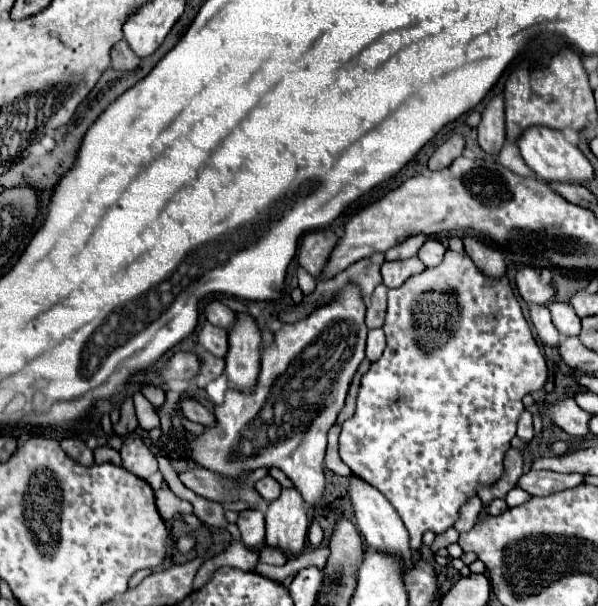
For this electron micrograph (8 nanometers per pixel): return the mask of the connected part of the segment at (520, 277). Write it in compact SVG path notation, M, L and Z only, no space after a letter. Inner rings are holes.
M522 267L516 273L516 287L522 299L530 305L546 305L556 295L556 287L552 283L542 283L538 271L534 271L532 267Z

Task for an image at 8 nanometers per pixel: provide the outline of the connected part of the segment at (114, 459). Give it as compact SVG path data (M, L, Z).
M102 445L102 447L96 447L94 449L94 457L96 457L96 463L112 463L112 465L118 465L118 451L108 447L108 445Z

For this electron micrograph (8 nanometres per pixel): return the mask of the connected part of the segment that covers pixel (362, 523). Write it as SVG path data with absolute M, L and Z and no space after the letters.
M350 475L348 477L348 495L352 501L352 509L354 509L354 517L356 517L356 525L360 529L360 533L366 539L366 545L374 551L386 551L386 553L396 553L402 559L410 561L410 547L408 547L408 531L402 523L402 519L398 517L398 513L394 511L394 507L390 505L388 499L384 499L384 495L372 487L370 483L366 483L364 479Z

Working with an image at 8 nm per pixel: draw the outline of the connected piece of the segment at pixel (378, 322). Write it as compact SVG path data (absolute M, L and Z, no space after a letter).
M378 285L372 293L372 299L370 299L370 307L368 307L368 327L374 329L374 327L382 327L384 325L384 317L386 317L386 287L384 285Z

